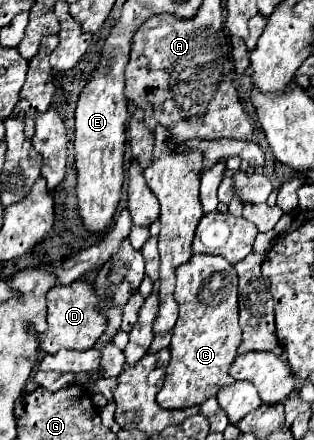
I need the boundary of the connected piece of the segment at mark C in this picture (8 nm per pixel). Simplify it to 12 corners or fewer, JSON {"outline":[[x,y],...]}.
{"outline":[[216,255],[176,269],[180,317],[156,397],[200,405],[234,383],[238,279]]}

